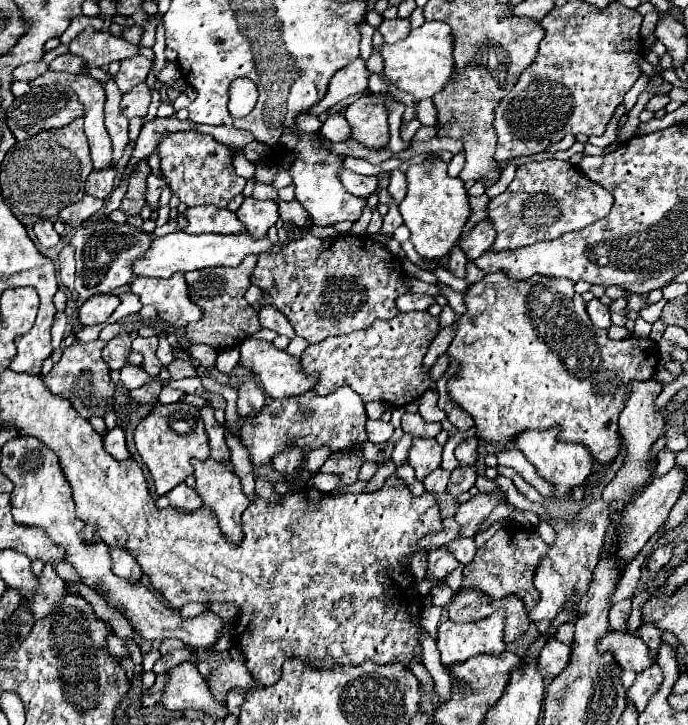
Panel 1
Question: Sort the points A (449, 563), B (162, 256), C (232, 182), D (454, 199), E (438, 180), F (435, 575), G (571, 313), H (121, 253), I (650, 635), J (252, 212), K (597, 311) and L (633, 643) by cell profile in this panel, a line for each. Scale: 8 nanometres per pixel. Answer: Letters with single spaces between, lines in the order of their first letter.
A F
B
C
D E
G
H
I
J
K
L

